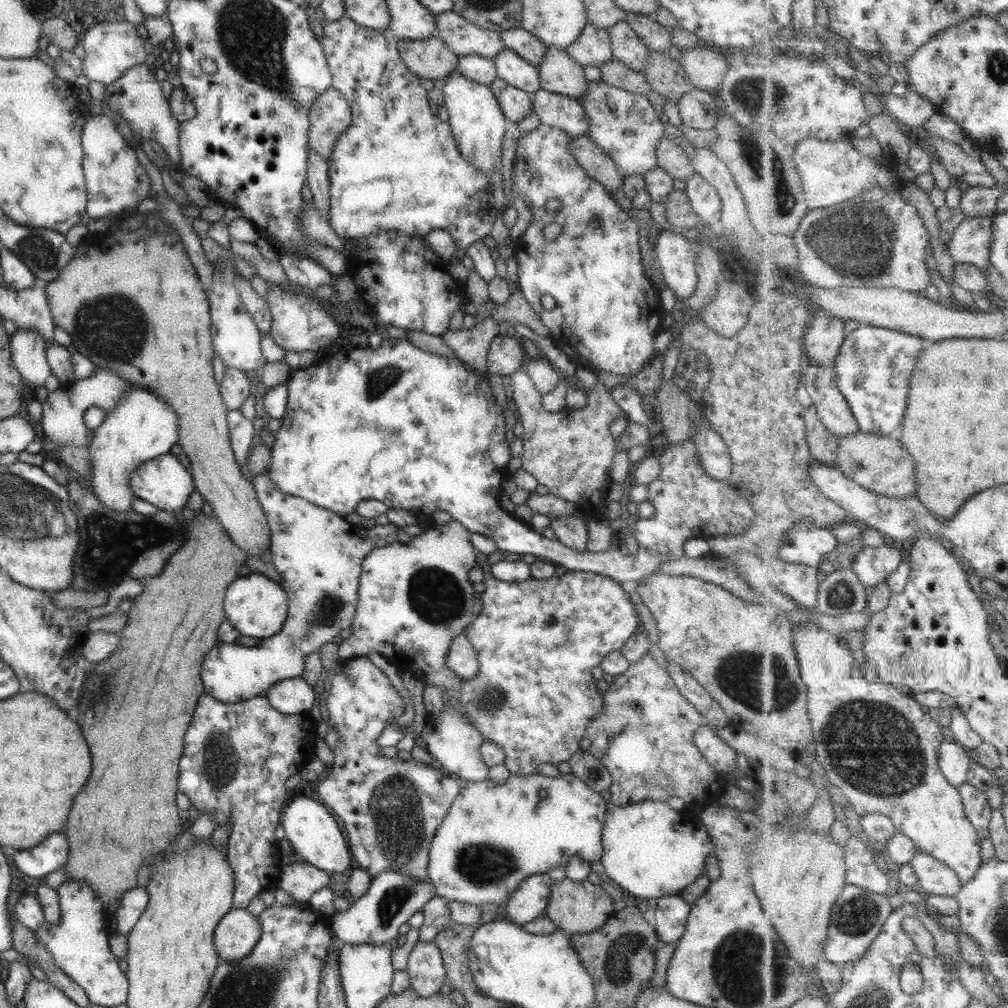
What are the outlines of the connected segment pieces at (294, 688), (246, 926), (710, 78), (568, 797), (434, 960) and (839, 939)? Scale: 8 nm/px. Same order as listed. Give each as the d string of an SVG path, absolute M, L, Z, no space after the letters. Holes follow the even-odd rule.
M300 677L275 681L266 692L268 703L281 714L307 713L315 700L313 688Z
M231 908L221 917L221 920L214 928L213 942L218 961L239 961L243 959L249 955L249 952L253 951L260 934L258 917L251 916L246 909Z
M709 46L683 49L677 64L695 88L710 93L720 86L728 66L727 56L721 56L718 49Z
M573 773L560 774L557 777L548 777L541 774L532 774L531 776L515 776L509 775L508 779L501 785L488 781L487 778L481 782L468 782L465 788L461 788L459 794L453 799L445 818L437 827L433 838L429 845L429 860L427 865L428 880L433 888L433 896L443 898L447 903L451 901L462 902L478 906L483 903L495 903L496 905L505 904L508 894L512 893L517 885L527 876L531 874L547 873L550 868L561 866L564 868L567 859L570 856L580 856L589 864L600 862L602 855L601 846L601 827L605 818L606 808L608 804L603 801L599 793L587 788L579 778L573 776ZM542 789L546 790L545 797L539 797L537 792Z
M417 942L409 952L407 968L409 988L423 998L435 994L446 980L439 949L432 942Z
M849 882L844 886L841 898L834 906L831 924L828 930L828 941L825 946L826 960L837 966L851 964L868 954L872 942L880 935L883 925L892 913L889 897Z

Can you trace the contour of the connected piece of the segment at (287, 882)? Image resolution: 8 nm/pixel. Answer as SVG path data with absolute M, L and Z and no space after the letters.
M291 858L286 865L280 866L280 873L278 874L278 881L276 886L286 892L291 898L300 903L307 903L311 894L323 886L327 886L329 882L330 873L323 872L309 863L297 858Z

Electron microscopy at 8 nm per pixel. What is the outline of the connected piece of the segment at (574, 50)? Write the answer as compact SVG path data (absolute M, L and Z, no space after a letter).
M586 24L577 41L565 48L564 52L581 67L593 66L599 69L612 60L607 30L591 24Z

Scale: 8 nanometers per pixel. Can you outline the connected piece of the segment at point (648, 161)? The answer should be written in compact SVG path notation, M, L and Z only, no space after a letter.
M589 81L583 96L578 98L588 118L586 136L617 165L622 175L645 174L657 167L656 147L664 137L659 120L646 94L635 94L609 86L603 81Z

